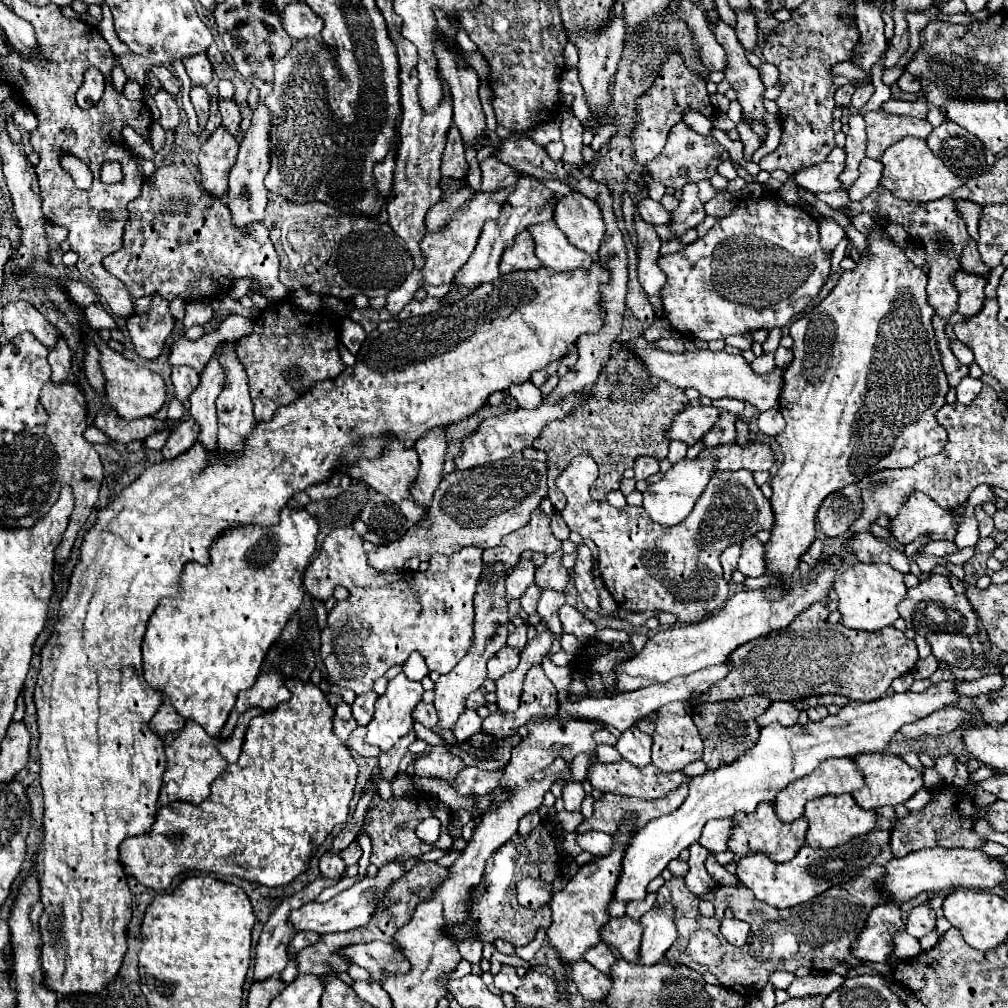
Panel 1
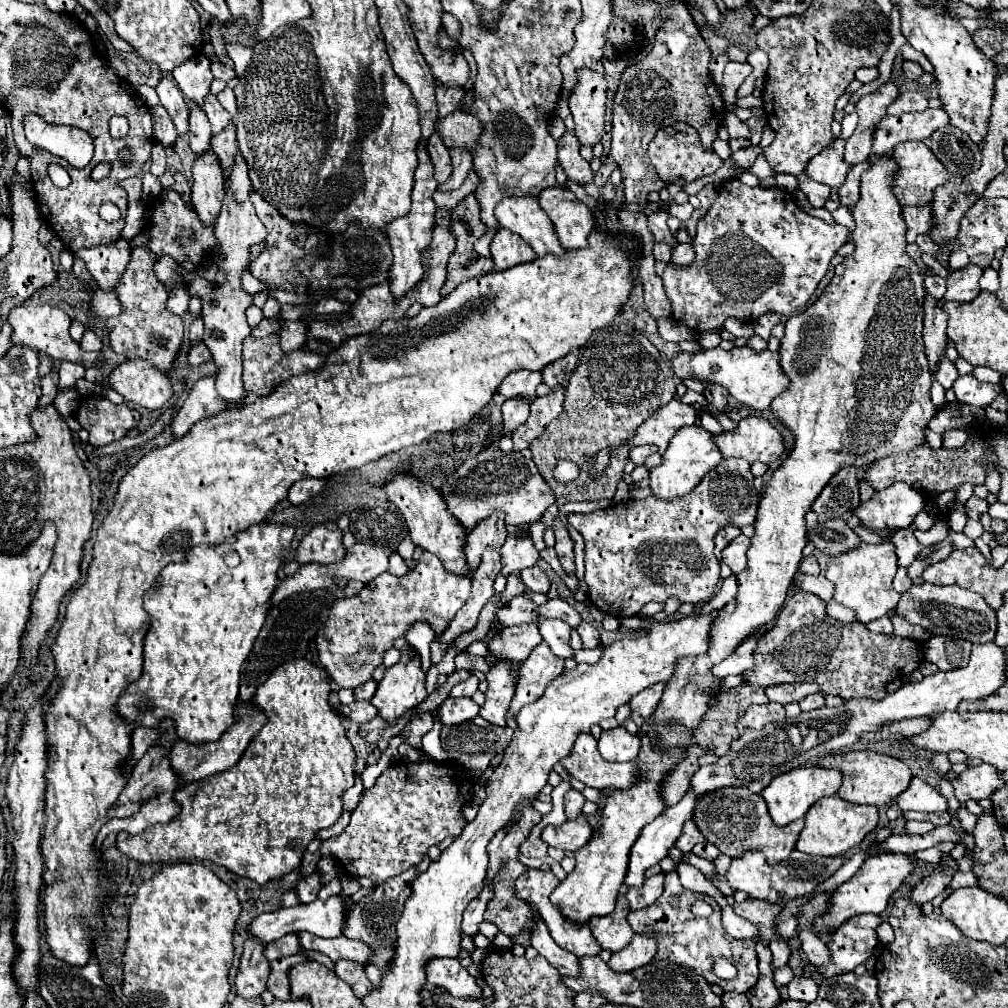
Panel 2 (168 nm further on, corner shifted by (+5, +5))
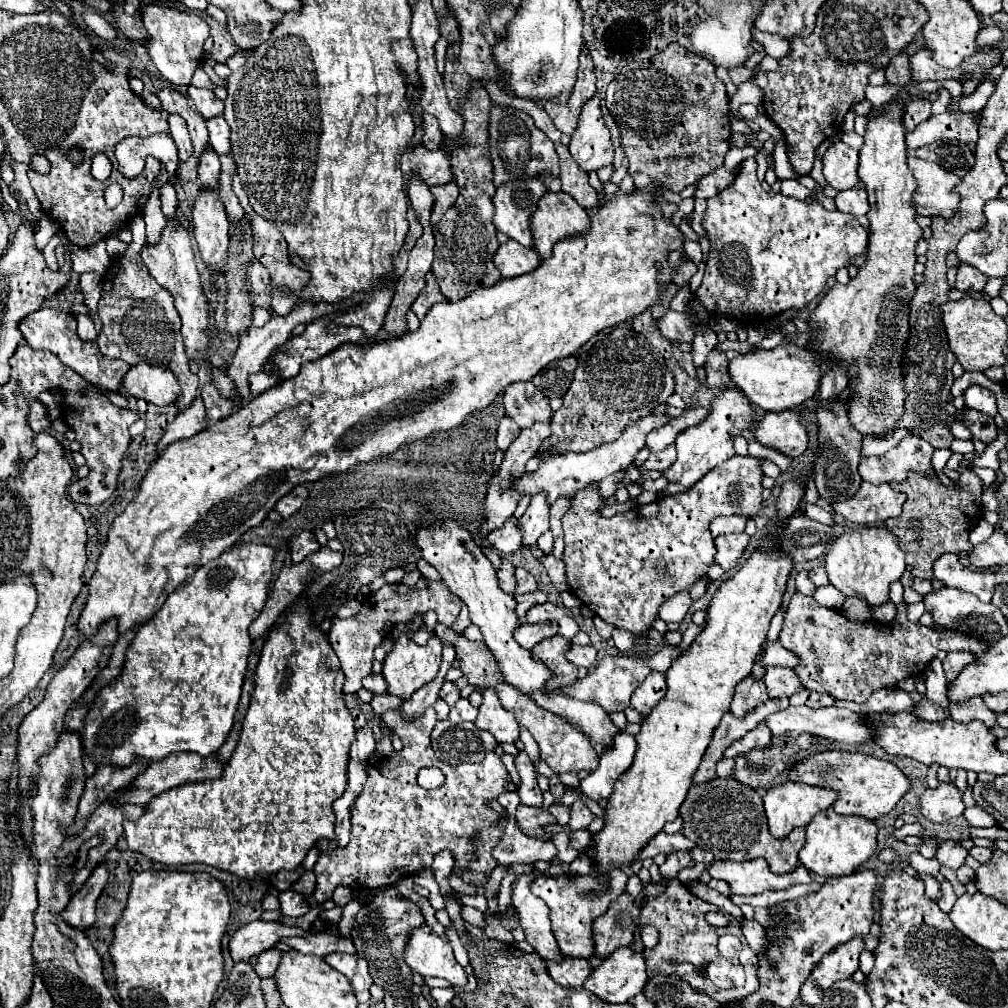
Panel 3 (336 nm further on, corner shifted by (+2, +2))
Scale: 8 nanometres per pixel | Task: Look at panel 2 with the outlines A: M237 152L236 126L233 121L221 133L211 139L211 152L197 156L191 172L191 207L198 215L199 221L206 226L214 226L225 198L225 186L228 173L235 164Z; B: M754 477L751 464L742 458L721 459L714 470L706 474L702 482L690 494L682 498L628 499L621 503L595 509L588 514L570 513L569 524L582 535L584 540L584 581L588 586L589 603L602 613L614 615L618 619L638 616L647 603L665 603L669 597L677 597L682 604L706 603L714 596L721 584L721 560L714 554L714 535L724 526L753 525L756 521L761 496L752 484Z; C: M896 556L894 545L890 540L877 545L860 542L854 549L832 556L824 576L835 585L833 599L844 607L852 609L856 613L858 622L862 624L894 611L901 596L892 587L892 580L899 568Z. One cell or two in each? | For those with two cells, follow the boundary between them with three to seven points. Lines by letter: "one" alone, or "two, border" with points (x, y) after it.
A: two, border (212, 151), (219, 163), (221, 172), (226, 177)
B: one
C: one

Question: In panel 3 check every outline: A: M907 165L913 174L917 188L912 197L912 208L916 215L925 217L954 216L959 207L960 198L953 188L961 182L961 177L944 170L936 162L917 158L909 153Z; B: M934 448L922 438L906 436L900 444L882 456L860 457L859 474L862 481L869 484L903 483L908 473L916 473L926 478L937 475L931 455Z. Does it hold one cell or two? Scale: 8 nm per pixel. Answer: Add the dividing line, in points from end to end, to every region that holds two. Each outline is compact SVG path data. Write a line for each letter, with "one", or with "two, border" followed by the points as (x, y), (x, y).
A: one
B: one

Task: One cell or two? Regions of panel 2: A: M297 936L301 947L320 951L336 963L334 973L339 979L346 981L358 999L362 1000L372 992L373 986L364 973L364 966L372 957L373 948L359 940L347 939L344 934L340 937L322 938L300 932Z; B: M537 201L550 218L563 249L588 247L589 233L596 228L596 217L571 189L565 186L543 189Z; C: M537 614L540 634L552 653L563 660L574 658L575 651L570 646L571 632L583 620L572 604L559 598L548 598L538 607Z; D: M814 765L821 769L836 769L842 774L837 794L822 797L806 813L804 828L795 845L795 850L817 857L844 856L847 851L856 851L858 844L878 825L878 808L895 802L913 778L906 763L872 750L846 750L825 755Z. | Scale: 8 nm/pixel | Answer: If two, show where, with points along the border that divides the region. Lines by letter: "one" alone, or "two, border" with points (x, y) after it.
A: two, border (335, 962), (340, 958), (345, 958), (364, 965)
B: one
C: two, border (538, 617), (561, 619), (572, 628)
D: two, border (837, 793), (841, 798), (850, 802), (873, 804), (877, 808)

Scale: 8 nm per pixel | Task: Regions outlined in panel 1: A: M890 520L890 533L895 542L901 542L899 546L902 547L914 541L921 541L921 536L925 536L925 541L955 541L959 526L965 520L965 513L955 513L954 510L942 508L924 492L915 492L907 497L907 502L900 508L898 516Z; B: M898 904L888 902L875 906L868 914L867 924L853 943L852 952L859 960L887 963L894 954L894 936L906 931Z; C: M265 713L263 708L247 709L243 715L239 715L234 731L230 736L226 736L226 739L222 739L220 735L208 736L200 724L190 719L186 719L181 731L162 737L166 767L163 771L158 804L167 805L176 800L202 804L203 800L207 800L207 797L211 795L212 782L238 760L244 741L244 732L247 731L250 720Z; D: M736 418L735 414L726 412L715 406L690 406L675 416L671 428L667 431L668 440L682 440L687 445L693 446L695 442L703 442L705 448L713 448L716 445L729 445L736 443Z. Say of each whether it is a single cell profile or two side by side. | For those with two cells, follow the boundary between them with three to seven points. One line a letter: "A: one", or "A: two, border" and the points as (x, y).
A: one
B: one
C: one
D: two, border (725, 412), (702, 436), (701, 440)

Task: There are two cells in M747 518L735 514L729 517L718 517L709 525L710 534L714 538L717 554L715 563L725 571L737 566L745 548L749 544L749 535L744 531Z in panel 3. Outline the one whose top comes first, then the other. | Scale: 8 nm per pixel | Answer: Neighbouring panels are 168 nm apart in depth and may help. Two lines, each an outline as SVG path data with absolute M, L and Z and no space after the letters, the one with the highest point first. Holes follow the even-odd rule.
M735 514L729 517L718 517L709 525L710 534L714 539L717 539L721 534L740 533L745 530L747 518L741 517L740 514Z
M745 531L734 534L721 534L717 539L714 539L717 554L715 563L721 566L725 571L731 570L737 566L745 548L748 547L749 538Z

